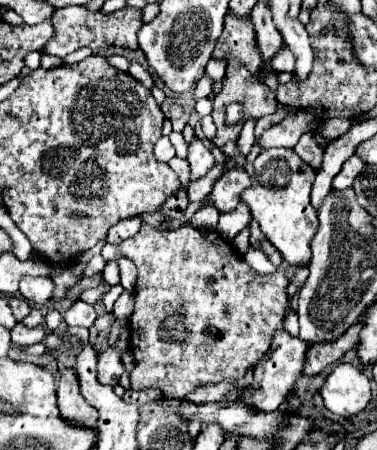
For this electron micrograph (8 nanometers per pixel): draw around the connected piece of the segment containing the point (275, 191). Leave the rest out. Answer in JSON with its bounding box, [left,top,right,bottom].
[241,149,317,265]

